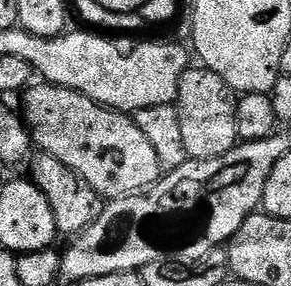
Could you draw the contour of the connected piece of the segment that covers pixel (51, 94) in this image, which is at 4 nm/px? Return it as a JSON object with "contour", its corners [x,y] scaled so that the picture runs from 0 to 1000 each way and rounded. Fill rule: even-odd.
{"contour":[[[155,283],[107,301],[72,346],[69,388],[82,406],[89,455],[103,465],[113,510],[141,538],[192,549],[192,563],[247,591],[323,671],[351,685],[354,699],[388,703],[443,682],[485,682],[557,622],[564,601],[550,563],[536,563],[536,531],[522,524],[522,503],[509,497],[509,479],[495,479],[495,465],[481,465],[481,451],[443,399],[381,388],[378,378],[351,374],[330,353],[247,311],[192,304]]]}

